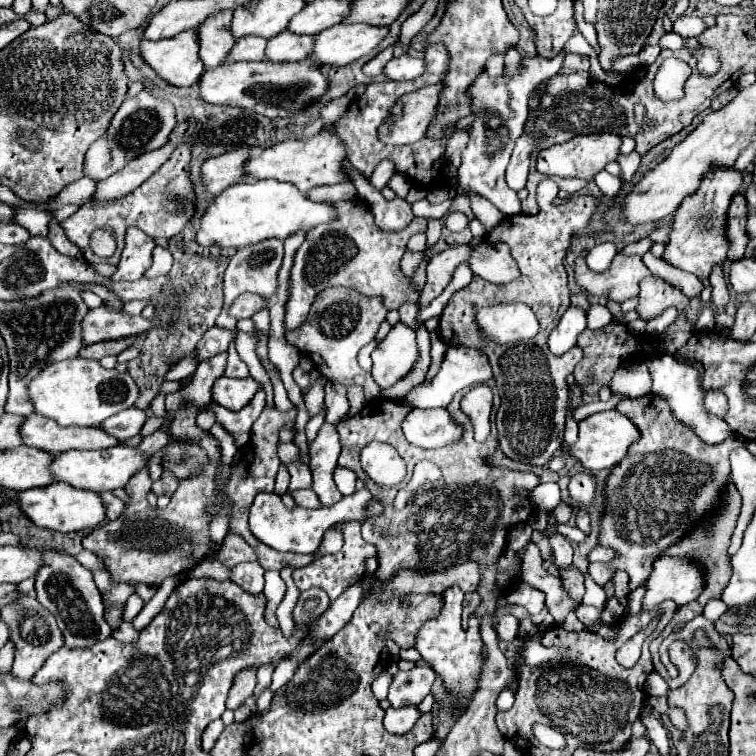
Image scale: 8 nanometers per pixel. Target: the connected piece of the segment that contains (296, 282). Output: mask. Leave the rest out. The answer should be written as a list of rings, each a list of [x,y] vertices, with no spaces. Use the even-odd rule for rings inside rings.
[[[364,200],[338,202],[338,220],[308,232],[304,244],[296,252],[290,274],[290,300],[286,304],[286,330],[294,330],[306,320],[316,294],[324,290],[326,284],[348,284],[348,288],[354,288],[360,294],[380,296],[388,310],[398,310],[402,304],[418,306],[420,290],[410,276],[404,276],[400,258],[410,236],[422,230],[426,230],[426,220],[414,218],[412,224],[400,232],[384,232],[374,224],[374,216]]]

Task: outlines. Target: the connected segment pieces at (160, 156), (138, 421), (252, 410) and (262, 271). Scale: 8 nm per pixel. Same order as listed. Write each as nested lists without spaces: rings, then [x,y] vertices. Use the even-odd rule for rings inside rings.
[[[168,142],[158,150],[146,152],[134,160],[130,160],[120,172],[116,172],[114,176],[98,182],[98,190],[94,194],[96,200],[106,202],[106,200],[114,200],[120,196],[126,196],[128,192],[132,192],[134,188],[138,188],[144,180],[148,180],[176,150],[176,144]]]
[[[130,408],[126,412],[120,412],[118,416],[110,416],[110,420],[104,420],[100,426],[106,428],[112,436],[118,440],[130,440],[142,432],[142,426],[146,422],[146,412],[140,408]]]
[[[258,392],[258,394],[254,396],[254,400],[252,400],[246,408],[242,408],[242,410],[238,410],[238,412],[226,410],[226,408],[216,406],[216,404],[208,404],[206,408],[210,408],[210,410],[216,412],[216,420],[222,422],[224,428],[228,428],[228,430],[234,434],[236,446],[242,448],[244,444],[248,444],[248,440],[250,440],[250,428],[252,428],[252,424],[258,420],[258,416],[260,416],[260,412],[264,410],[264,406],[266,406],[264,392]]]
[[[264,240],[262,244],[254,244],[250,248],[240,248],[226,272],[224,272],[224,306],[222,312],[215,321],[215,325],[230,330],[236,330],[237,320],[228,314],[228,306],[244,292],[252,292],[252,294],[258,294],[264,298],[264,300],[270,300],[270,296],[276,292],[276,274],[282,266],[282,256],[284,256],[284,242],[282,240]]]

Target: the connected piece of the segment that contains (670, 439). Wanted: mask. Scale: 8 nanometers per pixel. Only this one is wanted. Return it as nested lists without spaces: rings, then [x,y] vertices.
[[[656,394],[626,398],[618,404],[618,410],[622,410],[626,416],[630,416],[630,420],[634,420],[634,424],[638,424],[642,438],[638,440],[638,444],[634,444],[634,448],[630,448],[626,460],[622,460],[622,464],[618,464],[606,480],[608,508],[602,516],[600,544],[614,548],[618,552],[618,558],[610,564],[590,564],[588,570],[596,584],[606,584],[606,580],[610,580],[616,570],[626,570],[630,576],[630,590],[634,590],[650,576],[654,562],[662,556],[664,550],[682,540],[690,526],[696,526],[702,516],[706,518],[720,510],[724,496],[722,490],[726,490],[726,486],[730,484],[730,452],[736,448],[736,444],[734,440],[726,440],[724,444],[716,446],[704,444],[690,426],[674,416],[670,404]]]

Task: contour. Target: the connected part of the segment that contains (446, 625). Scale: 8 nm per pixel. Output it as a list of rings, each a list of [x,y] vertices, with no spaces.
[[[448,588],[444,594],[444,606],[438,618],[426,622],[416,636],[416,650],[422,654],[422,658],[434,668],[436,674],[442,676],[444,686],[460,700],[470,698],[480,680],[480,670],[482,670],[482,640],[478,634],[478,624],[472,618],[470,628],[464,632],[460,626],[460,614],[462,614],[462,590],[460,588]]]

